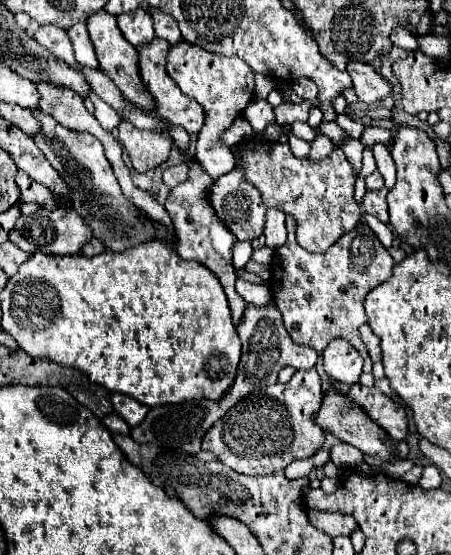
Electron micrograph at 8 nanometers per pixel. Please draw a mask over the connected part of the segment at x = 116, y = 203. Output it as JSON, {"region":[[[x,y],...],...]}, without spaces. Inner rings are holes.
{"region":[[[34,108],[34,116],[38,116],[40,122],[40,132],[34,136],[36,146],[42,150],[42,154],[48,158],[48,162],[60,172],[64,182],[68,184],[72,196],[72,208],[82,214],[84,222],[92,228],[94,238],[100,238],[106,248],[114,252],[124,252],[128,248],[134,248],[142,242],[148,242],[154,238],[154,230],[146,228],[138,216],[134,204],[124,198],[118,180],[112,172],[110,162],[104,156],[102,144],[86,134],[86,132],[76,132],[76,130],[66,130],[62,124],[58,124],[54,118],[48,114],[42,114],[42,110]]]}

